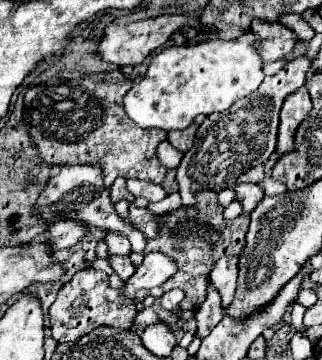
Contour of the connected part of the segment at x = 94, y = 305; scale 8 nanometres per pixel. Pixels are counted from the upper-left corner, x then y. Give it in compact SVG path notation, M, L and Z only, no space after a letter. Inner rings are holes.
M84 269L74 275L72 281L68 281L60 291L56 301L50 307L50 329L52 329L52 339L56 343L70 343L78 341L80 337L88 335L96 327L110 325L116 329L130 331L134 317L136 317L136 305L134 301L128 301L128 297L120 297L116 289L110 287L108 275L98 269ZM80 297L86 299L86 303L80 303Z

